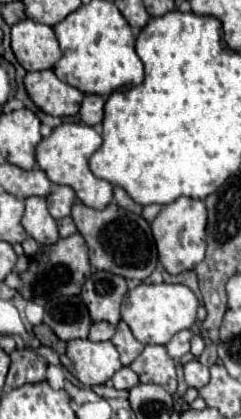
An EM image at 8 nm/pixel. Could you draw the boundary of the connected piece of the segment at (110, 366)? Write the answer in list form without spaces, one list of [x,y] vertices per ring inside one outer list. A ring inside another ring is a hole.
[[[70,340],[66,356],[74,364],[74,376],[86,386],[104,384],[122,368],[118,350],[112,342]]]

